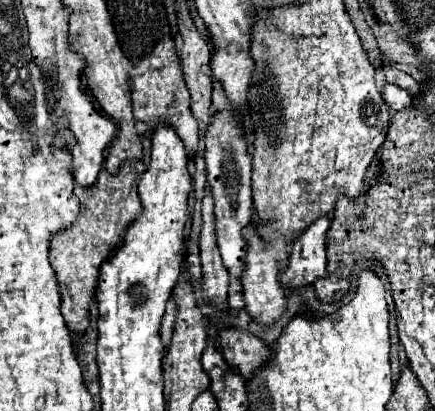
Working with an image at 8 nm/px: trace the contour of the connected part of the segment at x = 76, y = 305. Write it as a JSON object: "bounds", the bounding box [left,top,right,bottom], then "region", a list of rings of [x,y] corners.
{"bounds":[49,160,145,336],"region":[[[129,160],[121,164],[117,174],[107,174],[107,170],[101,170],[95,186],[91,188],[75,186],[75,196],[81,202],[81,212],[69,230],[53,236],[49,258],[57,274],[63,274],[61,314],[67,322],[67,328],[75,336],[83,334],[91,324],[89,306],[95,300],[101,262],[105,262],[105,258],[109,258],[121,246],[127,228],[143,212],[143,204],[137,194],[137,180],[143,176],[143,172],[145,164],[141,160]]]}

